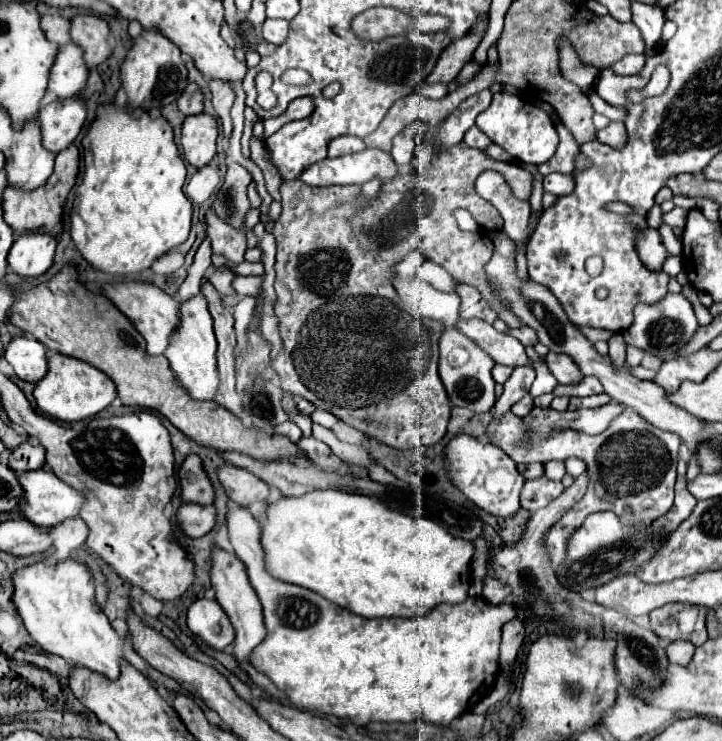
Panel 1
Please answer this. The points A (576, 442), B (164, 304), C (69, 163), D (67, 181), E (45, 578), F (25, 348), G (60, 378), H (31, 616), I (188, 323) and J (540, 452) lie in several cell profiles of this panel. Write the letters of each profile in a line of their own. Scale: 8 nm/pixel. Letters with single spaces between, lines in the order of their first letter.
A J
B
C D
E H
F
G
I

